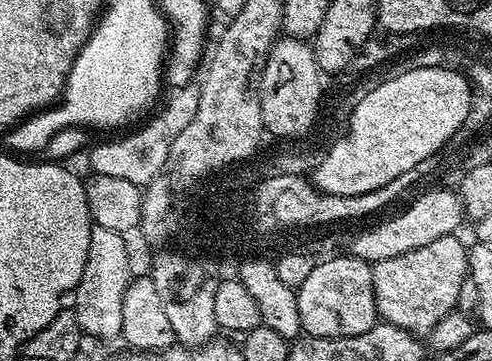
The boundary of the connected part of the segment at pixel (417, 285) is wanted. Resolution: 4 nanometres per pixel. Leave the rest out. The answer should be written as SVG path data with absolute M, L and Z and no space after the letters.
M455 235L441 237L425 247L373 265L375 311L384 322L411 334L427 335L452 316L461 283L468 277L468 246L462 245L457 238Z

